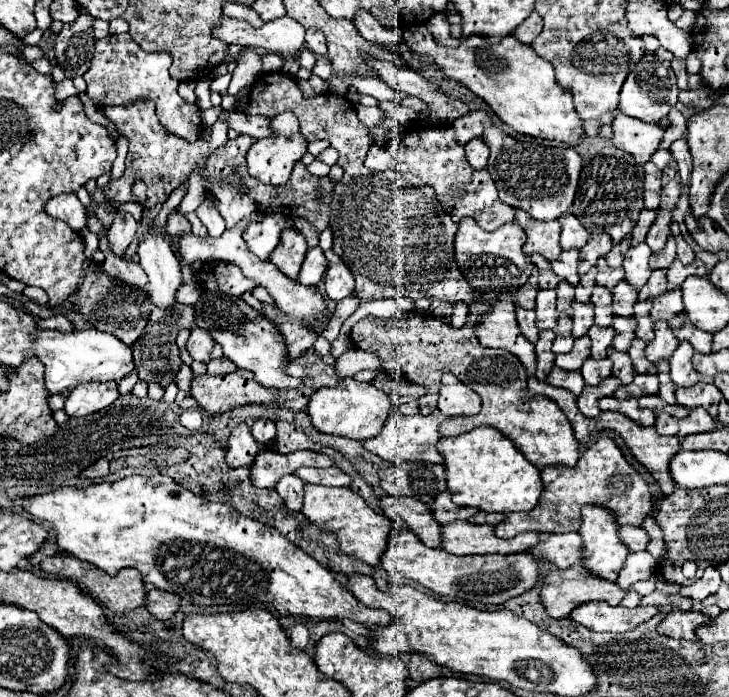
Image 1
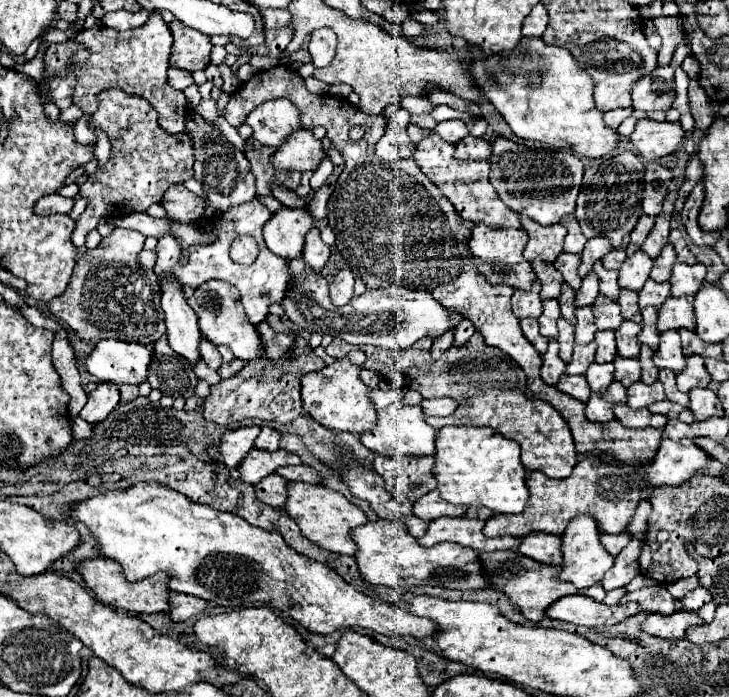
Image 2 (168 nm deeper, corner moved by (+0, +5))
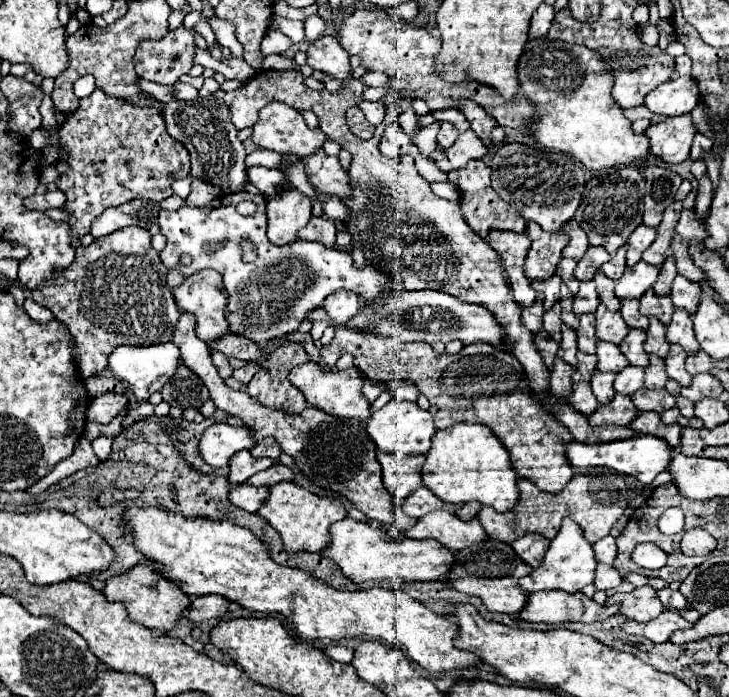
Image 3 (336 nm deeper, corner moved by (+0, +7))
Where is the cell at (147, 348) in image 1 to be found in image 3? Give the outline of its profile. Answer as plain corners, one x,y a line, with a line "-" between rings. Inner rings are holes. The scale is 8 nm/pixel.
184,365
176,371
172,381
164,385
162,397
166,403
170,403
170,407
180,407
180,409
190,409
190,407
200,409
210,399
202,379
198,379
198,375
194,375

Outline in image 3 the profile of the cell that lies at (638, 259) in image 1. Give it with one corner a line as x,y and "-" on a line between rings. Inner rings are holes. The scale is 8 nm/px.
638,261
634,267
626,267
624,275
616,281
618,299
640,299
658,277
658,267

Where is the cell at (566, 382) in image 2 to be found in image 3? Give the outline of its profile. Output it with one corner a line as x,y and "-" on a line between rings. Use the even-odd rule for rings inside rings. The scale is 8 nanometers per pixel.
586,381
574,383
574,391
568,397
568,403
574,407
574,411
578,411
578,413
582,413
586,417
590,417
598,409
598,401
594,399
590,383
586,383

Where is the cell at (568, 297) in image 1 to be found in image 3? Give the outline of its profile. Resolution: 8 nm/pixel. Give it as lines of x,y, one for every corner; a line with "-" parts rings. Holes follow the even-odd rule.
568,299
568,301
560,301
560,305
562,305
562,321
564,321
568,327
576,329
576,327
578,327
578,317
572,313
572,301
570,301
570,299

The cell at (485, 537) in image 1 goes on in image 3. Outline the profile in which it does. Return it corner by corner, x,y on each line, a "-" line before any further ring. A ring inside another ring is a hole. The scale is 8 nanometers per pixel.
432,511
430,515
424,515
416,521
416,525
408,531
404,531
408,539
436,539
444,547
458,551
466,549
472,543
480,543
486,539
486,533
478,519
472,519
468,523
460,521
450,511

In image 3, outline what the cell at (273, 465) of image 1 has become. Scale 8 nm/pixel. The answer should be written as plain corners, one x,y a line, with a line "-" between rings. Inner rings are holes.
238,451
232,455
230,459
230,473
228,473
228,481
232,485
240,485
246,479
250,479
254,473
266,470
278,461
270,458
255,458
250,455
250,451

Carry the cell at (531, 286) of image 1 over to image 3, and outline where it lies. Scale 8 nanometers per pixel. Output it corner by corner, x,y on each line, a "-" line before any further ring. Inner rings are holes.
534,303
532,307
522,309
522,321
534,335
538,335
538,331
542,329
542,313
544,313
544,307
540,303

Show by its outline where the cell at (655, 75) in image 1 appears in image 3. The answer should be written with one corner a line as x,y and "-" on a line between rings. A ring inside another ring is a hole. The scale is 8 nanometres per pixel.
690,75
674,77
650,91
644,99
644,105
652,113
664,117
678,117
690,113
698,105
698,85

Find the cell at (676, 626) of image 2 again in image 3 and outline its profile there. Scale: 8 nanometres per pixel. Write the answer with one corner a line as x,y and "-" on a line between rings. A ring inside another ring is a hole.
664,611
662,615
658,615
658,619
652,619
650,623
634,623
634,621
622,623
622,631
630,635
642,635
654,643
666,643
676,629
688,629
688,627
692,627
692,623
682,619
678,611

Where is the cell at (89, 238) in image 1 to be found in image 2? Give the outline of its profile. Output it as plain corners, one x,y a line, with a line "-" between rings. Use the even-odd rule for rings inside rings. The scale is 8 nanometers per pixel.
108,89
98,95
100,105
90,123
102,127
112,141
114,153
104,167
98,167
86,183
80,185
80,195
88,199
86,211
76,219
72,243
82,251
86,235
96,229
100,217
124,217
132,211
146,211
152,203
160,203
166,189
174,183
184,183
194,177
194,147
190,137
172,135
158,125
158,113
144,97
134,97
122,89

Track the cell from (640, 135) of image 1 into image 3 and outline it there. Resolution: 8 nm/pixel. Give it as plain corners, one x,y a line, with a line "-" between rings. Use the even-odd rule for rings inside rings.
690,115
668,117
662,123
650,125
646,137
650,139
652,155
666,163
682,163
690,157
690,147
696,135
696,127

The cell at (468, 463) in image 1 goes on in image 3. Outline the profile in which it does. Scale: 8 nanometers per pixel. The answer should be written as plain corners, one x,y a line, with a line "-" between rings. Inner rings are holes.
456,423
454,427
436,431
422,469
422,481
444,503
480,501
500,513
512,511
518,503
516,473
510,465
508,451
490,427
480,423

